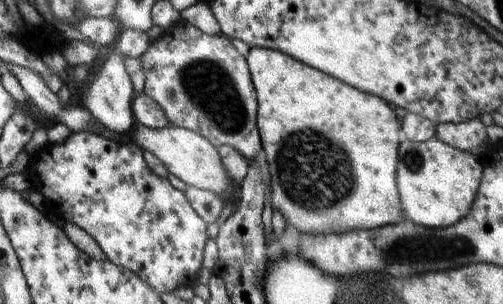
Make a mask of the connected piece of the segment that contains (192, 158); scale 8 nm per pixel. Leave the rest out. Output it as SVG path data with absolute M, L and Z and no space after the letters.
M136 124L130 135L133 142L137 143L142 150L149 150L153 156L157 156L171 174L183 180L188 186L208 190L220 197L232 189L233 180L229 178L217 149L195 132L173 125L159 130L149 130L149 128Z

